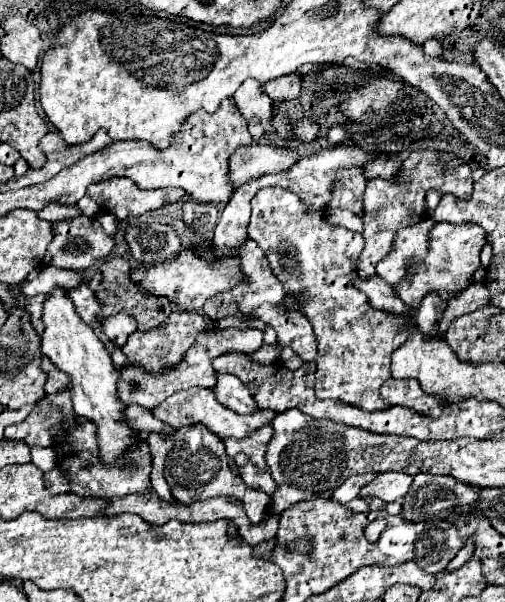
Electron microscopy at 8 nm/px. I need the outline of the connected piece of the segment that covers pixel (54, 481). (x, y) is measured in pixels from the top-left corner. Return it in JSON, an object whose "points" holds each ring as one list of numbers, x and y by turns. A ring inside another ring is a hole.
{"points":[[59,467,43,473,43,481,45,481,47,489,49,489,51,493,55,493,55,495,67,493,67,489,69,489,69,479,59,471]]}

